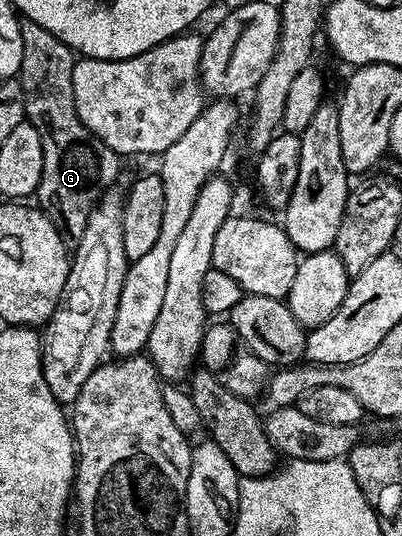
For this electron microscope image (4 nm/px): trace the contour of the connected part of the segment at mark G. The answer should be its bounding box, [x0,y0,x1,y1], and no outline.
[18,17,122,240]

